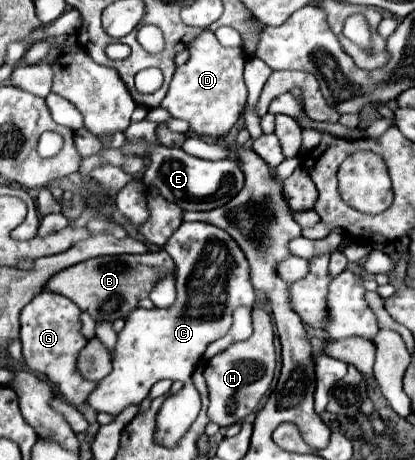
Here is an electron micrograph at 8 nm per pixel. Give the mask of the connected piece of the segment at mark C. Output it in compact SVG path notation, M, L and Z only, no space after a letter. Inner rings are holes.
M183 222L179 226L179 230L167 240L163 250L177 264L177 272L175 272L177 302L175 302L175 306L171 306L171 310L137 308L127 316L125 328L117 336L113 372L109 376L105 376L89 396L89 406L95 408L97 412L107 412L107 414L117 416L127 406L141 404L149 396L151 386L163 378L189 382L207 344L211 344L213 340L227 334L227 330L233 322L235 308L239 308L239 306L253 308L255 306L257 298L255 298L255 290L249 282L247 258L243 258L243 252L239 250L235 240L225 230L219 230L217 226L211 226L207 222Z

